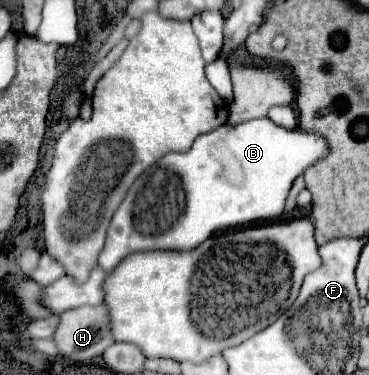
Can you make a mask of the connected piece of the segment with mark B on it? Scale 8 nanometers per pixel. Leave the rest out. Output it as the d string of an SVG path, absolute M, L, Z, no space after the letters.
M269 118L249 120L237 126L221 126L201 134L189 152L171 152L163 158L171 172L179 174L187 208L183 216L163 234L141 236L133 226L133 198L127 198L115 212L99 266L113 272L117 264L139 250L189 250L205 242L213 232L245 226L251 222L279 218L293 182L313 164L329 154L327 140L303 128L287 130Z

